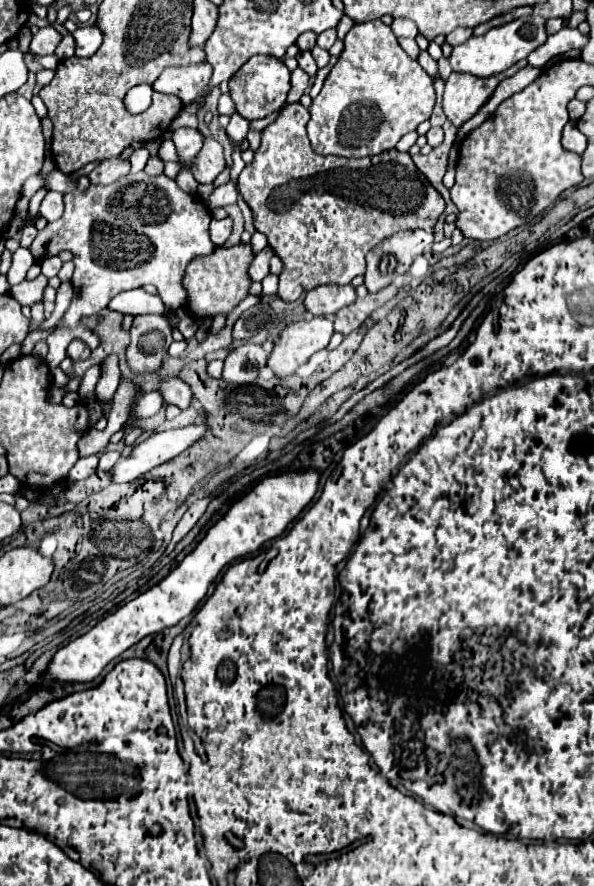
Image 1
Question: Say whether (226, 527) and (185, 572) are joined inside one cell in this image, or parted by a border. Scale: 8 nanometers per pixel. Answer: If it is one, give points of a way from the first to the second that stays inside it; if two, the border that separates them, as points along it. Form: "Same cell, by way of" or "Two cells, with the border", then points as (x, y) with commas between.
Same cell, by way of (208, 551)

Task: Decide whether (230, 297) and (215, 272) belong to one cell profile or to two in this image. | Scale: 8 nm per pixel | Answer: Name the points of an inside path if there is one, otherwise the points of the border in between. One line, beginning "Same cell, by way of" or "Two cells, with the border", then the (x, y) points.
Same cell, by way of (214, 289)

